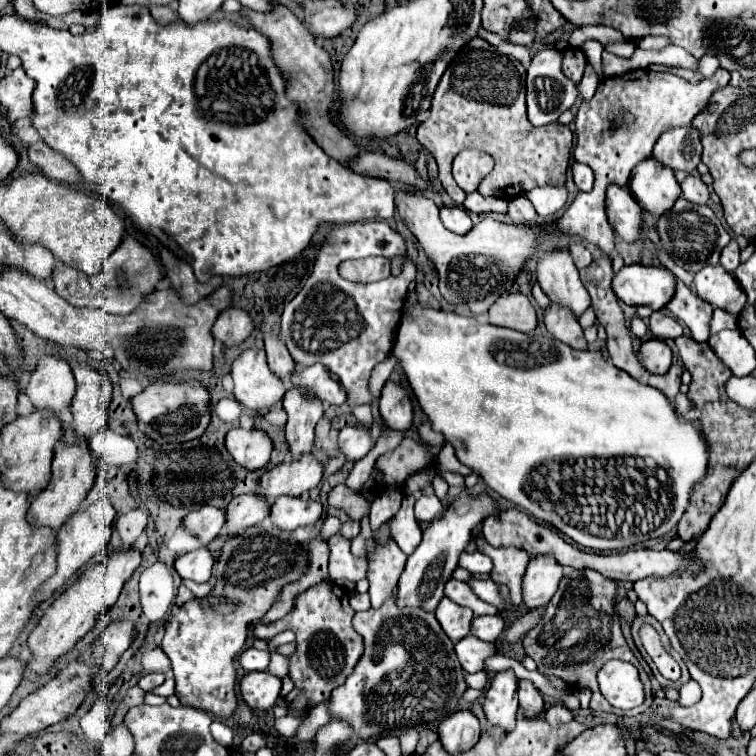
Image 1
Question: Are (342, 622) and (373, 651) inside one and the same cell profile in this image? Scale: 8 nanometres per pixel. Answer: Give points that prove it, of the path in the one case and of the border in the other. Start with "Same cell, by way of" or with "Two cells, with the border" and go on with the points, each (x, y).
Two cells, with the border (329, 700), (332, 691), (343, 685), (352, 674), (354, 667), (358, 664), (364, 652), (363, 637), (352, 625), (355, 612)

